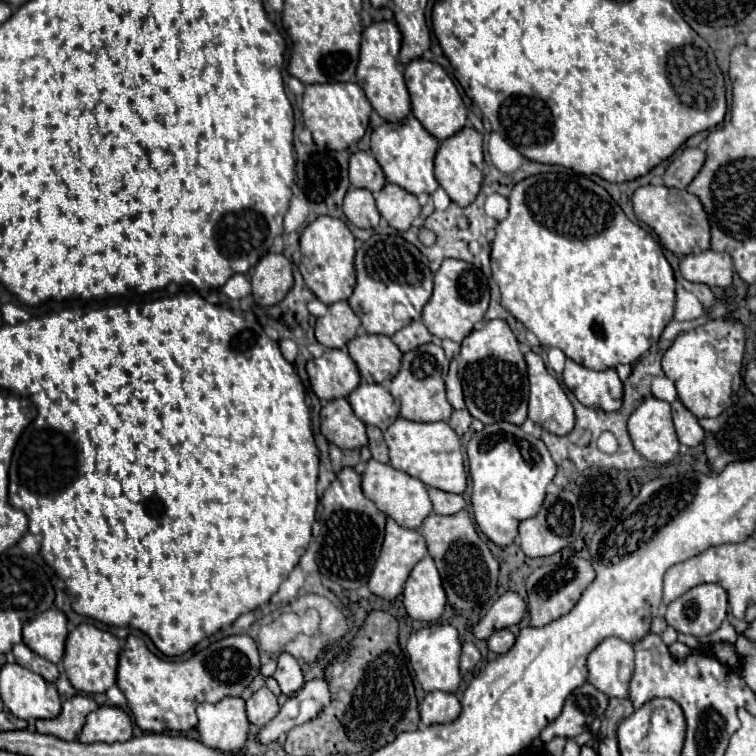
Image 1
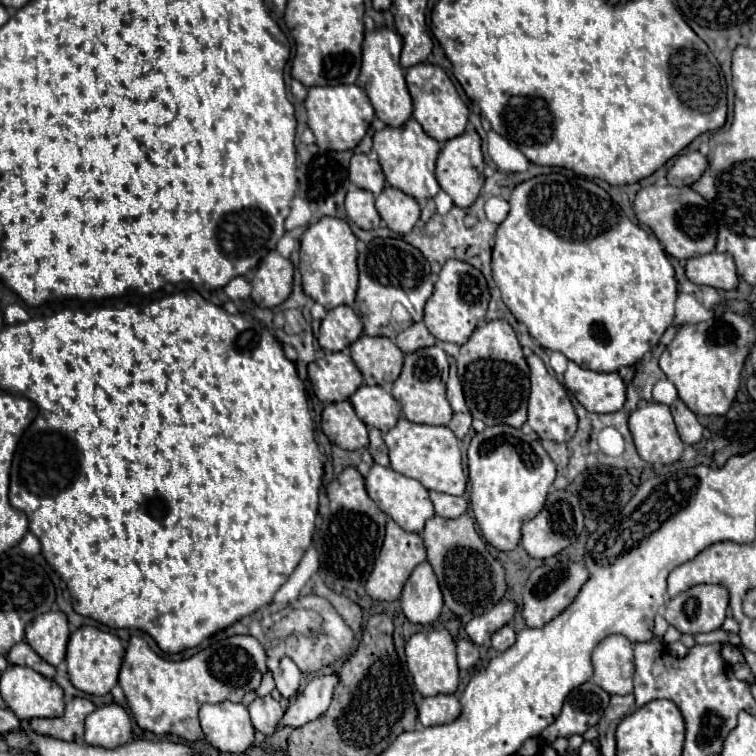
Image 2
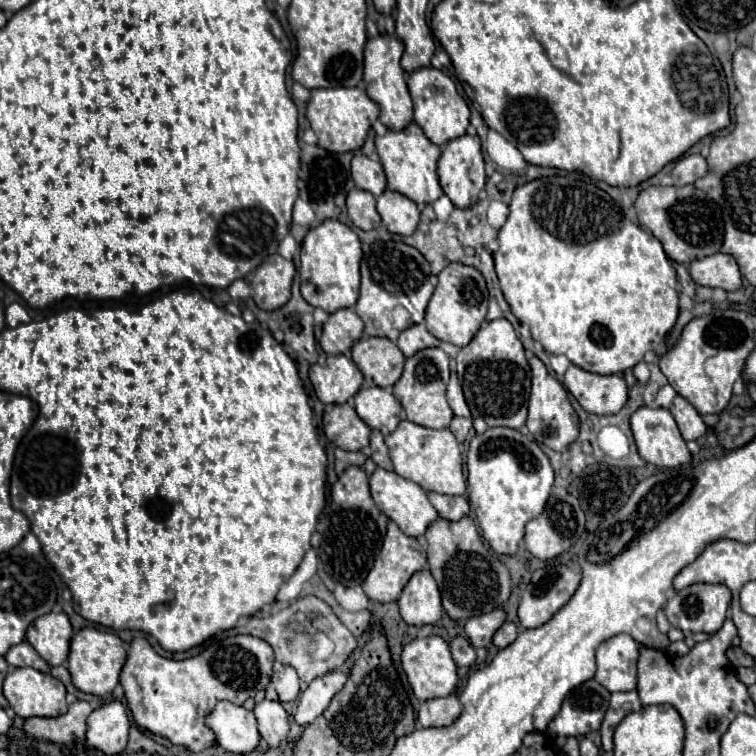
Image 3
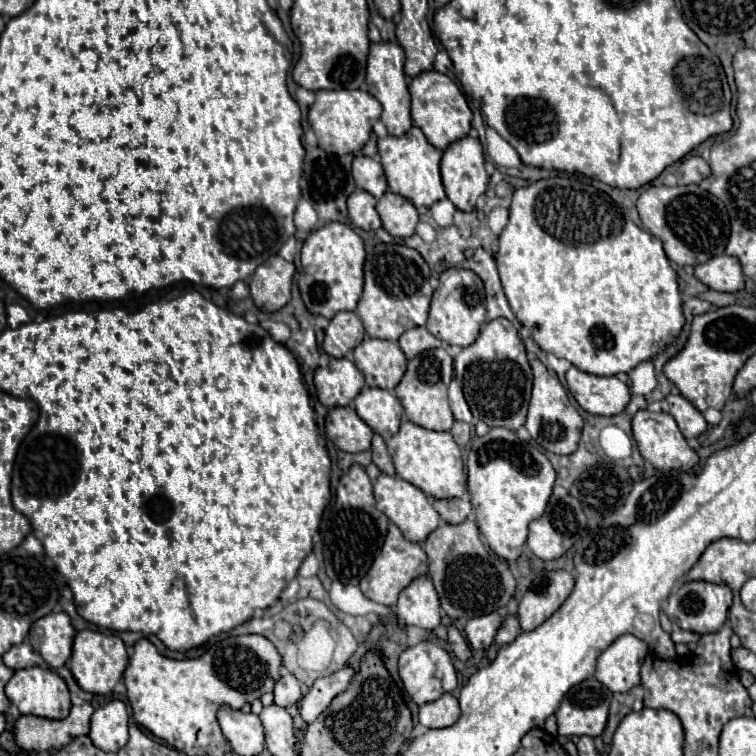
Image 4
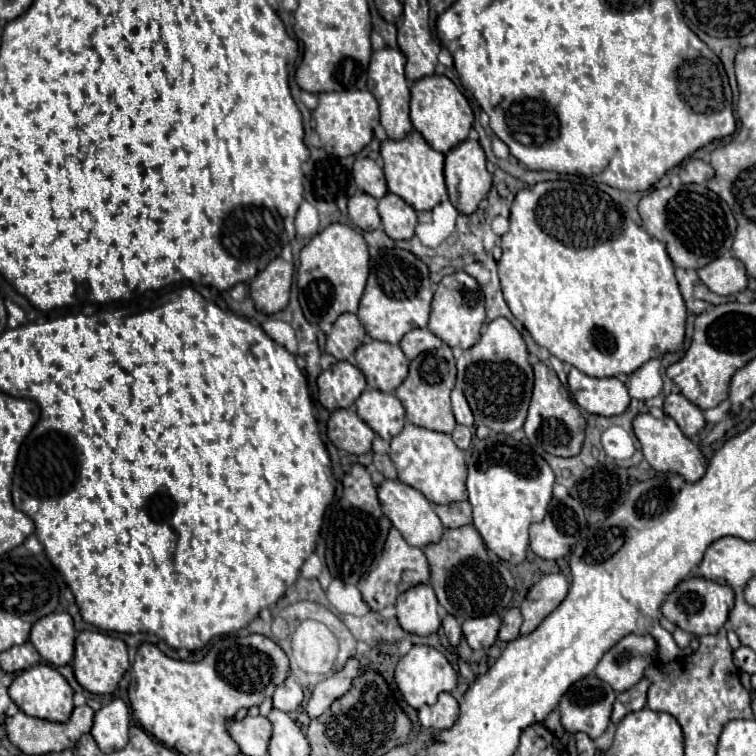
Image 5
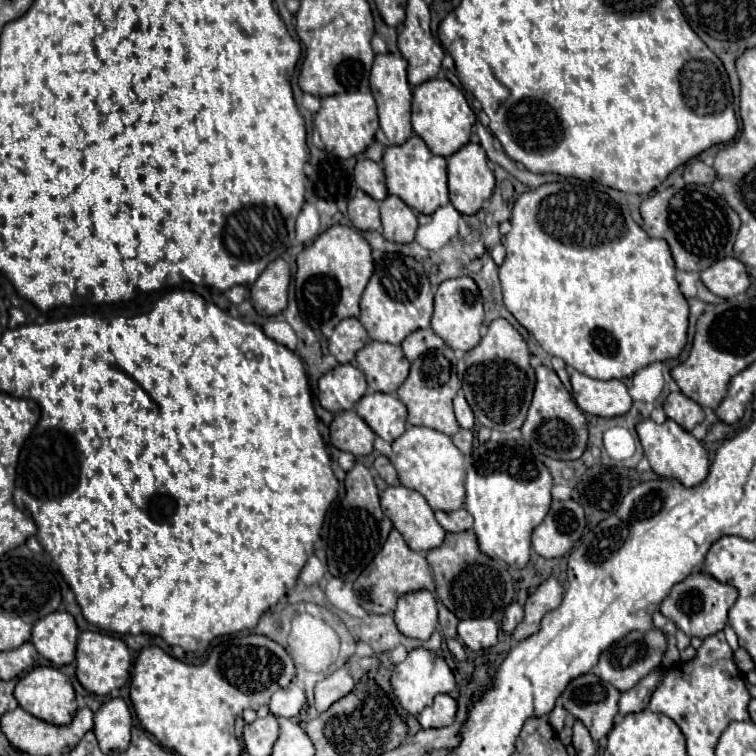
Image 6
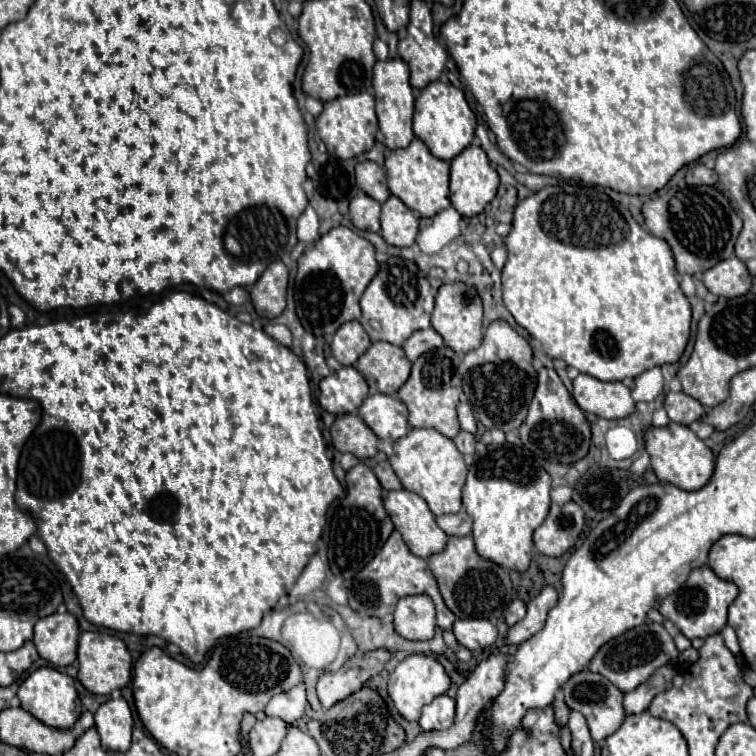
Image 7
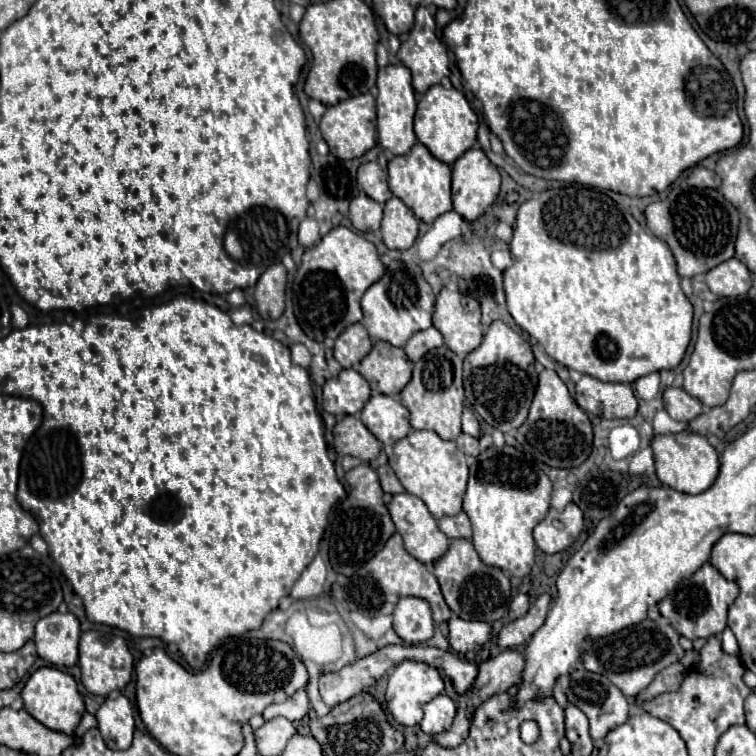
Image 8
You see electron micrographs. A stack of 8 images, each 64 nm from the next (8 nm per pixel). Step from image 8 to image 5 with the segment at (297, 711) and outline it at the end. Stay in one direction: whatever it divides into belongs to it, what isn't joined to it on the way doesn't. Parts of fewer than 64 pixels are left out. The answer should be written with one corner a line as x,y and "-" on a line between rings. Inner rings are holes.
288,676
274,692
274,708
282,710
282,712
294,712
300,708
302,700
304,700
304,694
302,694
302,688
300,684

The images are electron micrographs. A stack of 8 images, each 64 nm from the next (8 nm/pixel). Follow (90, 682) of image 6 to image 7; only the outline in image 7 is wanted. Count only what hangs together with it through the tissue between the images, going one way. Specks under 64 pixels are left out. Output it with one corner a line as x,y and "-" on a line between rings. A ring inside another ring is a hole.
82,632
78,640
78,680
82,686
98,696
108,696
116,688
124,688
130,682
132,656
126,644
106,632

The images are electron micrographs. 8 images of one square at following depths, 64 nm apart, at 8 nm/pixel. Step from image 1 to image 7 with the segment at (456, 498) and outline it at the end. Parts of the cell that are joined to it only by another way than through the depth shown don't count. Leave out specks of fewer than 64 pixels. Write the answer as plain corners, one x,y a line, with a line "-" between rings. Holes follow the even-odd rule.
464,510
456,514
442,514
436,522
448,536
466,536
472,532
472,518

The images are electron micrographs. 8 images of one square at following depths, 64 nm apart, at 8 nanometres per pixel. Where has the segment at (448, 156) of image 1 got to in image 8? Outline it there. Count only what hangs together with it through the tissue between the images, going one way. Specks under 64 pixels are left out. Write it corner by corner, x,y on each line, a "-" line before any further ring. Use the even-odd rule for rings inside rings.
480,148
466,150
452,164
452,204
454,204
454,210
462,218
476,220
480,214
486,212
486,208
490,204
494,204
498,192
500,192
500,174
498,174
496,166
486,158
486,154

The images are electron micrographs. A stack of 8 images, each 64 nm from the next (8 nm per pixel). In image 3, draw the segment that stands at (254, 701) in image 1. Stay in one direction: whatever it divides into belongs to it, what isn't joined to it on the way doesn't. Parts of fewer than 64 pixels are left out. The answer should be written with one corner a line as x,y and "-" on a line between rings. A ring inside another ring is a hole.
262,700
252,712
256,716
260,736
270,748
276,748
288,736
288,714
284,712
282,704
274,700

